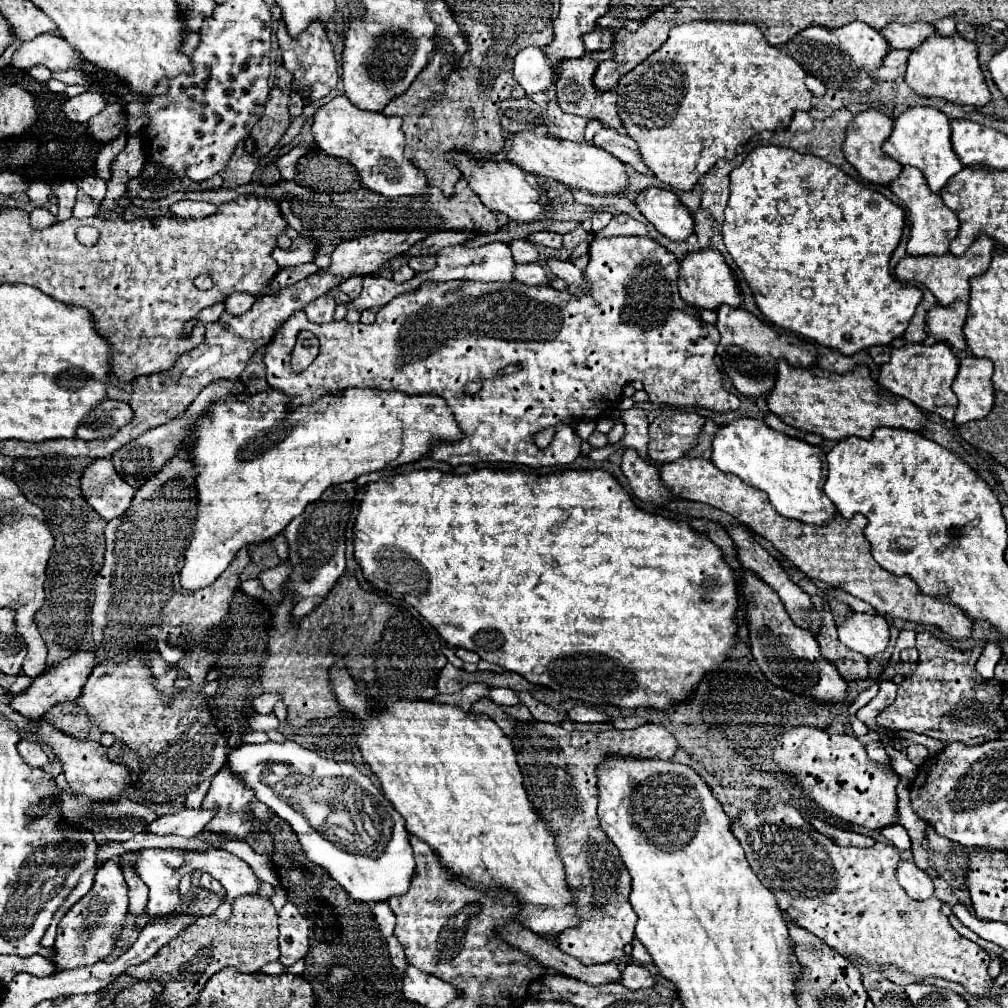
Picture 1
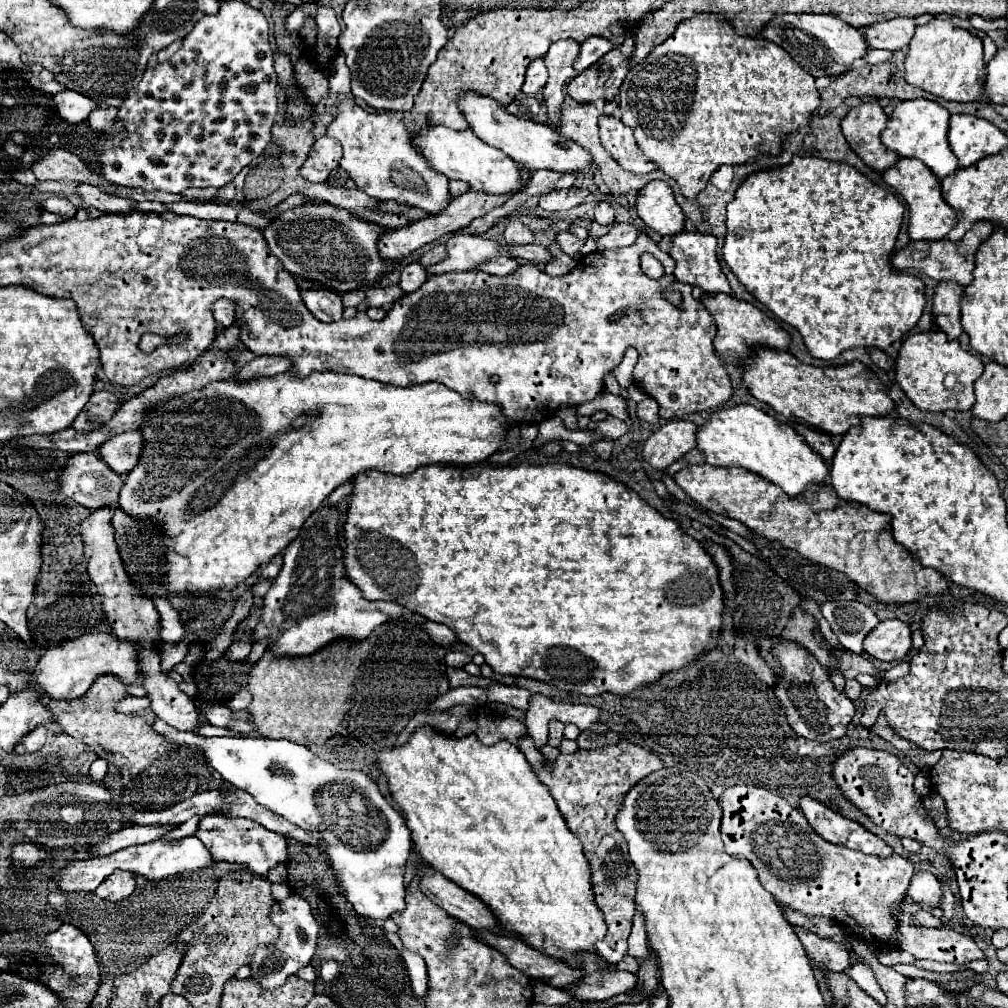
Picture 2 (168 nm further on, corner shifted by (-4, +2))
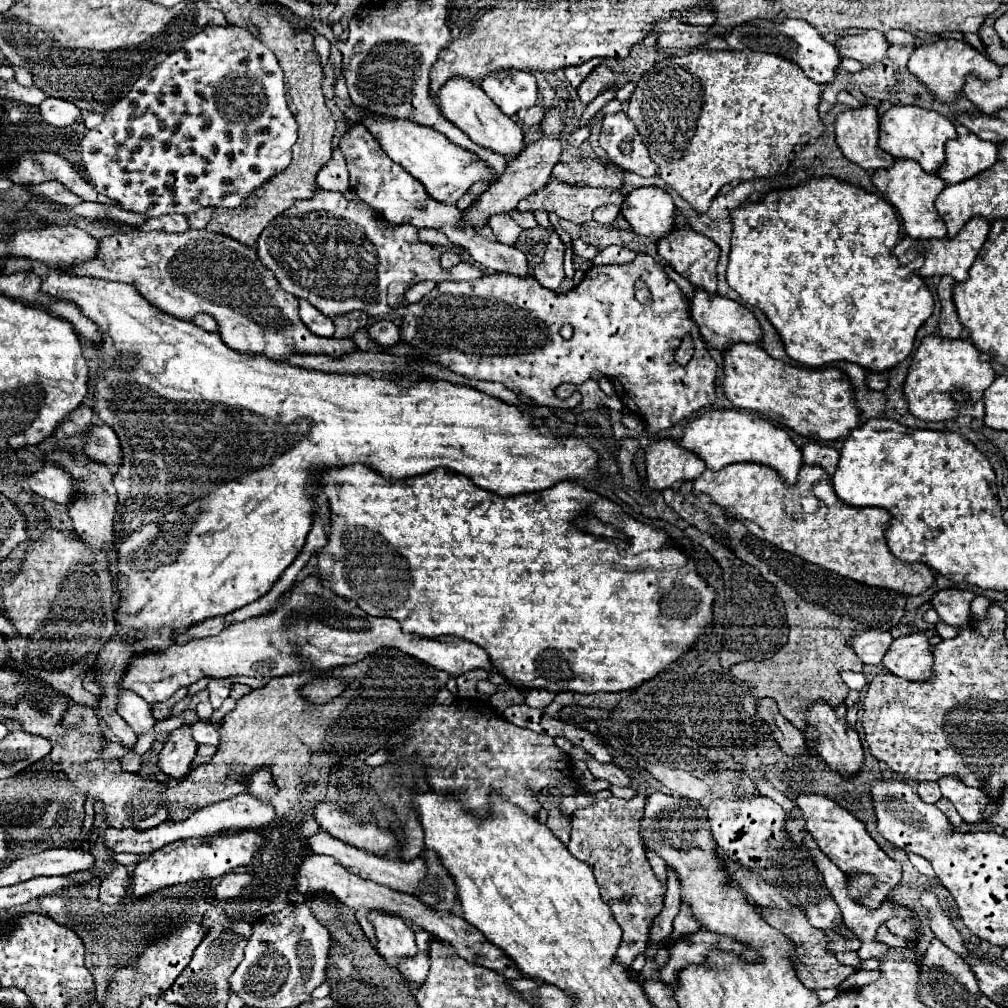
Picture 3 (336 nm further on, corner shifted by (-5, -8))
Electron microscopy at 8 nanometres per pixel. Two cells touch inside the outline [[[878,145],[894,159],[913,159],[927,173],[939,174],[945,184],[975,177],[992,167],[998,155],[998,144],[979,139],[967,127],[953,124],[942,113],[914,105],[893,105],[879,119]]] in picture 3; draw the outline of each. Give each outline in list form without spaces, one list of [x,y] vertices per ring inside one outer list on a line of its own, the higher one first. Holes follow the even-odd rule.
[[[893,105],[879,119],[878,145],[894,159],[913,159],[927,173],[938,174],[945,162],[947,141],[956,138],[956,124],[937,111],[929,111],[914,105]]]
[[[958,123],[956,131],[956,138],[945,144],[945,162],[938,171],[945,184],[971,179],[997,162],[998,144],[979,139],[967,127]]]

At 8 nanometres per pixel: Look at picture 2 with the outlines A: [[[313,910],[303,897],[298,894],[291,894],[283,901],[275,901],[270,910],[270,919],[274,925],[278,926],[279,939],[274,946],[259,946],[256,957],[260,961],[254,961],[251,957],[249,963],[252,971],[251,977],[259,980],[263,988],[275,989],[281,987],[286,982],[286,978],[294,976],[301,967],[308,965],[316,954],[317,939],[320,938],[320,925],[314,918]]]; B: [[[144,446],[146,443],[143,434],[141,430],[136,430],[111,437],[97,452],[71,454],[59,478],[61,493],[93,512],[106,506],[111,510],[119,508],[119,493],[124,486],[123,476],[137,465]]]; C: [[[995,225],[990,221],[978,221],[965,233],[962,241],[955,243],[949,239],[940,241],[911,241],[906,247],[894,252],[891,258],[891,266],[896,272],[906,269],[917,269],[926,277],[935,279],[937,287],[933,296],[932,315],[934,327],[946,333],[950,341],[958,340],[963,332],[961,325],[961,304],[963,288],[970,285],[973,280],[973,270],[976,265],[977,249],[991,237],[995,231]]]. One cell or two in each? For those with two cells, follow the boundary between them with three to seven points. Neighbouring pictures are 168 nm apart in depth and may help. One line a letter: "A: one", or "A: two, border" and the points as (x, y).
A: one
B: two, border (97, 452), (106, 464), (122, 476)
C: two, border (938, 282), (952, 281), (962, 288)

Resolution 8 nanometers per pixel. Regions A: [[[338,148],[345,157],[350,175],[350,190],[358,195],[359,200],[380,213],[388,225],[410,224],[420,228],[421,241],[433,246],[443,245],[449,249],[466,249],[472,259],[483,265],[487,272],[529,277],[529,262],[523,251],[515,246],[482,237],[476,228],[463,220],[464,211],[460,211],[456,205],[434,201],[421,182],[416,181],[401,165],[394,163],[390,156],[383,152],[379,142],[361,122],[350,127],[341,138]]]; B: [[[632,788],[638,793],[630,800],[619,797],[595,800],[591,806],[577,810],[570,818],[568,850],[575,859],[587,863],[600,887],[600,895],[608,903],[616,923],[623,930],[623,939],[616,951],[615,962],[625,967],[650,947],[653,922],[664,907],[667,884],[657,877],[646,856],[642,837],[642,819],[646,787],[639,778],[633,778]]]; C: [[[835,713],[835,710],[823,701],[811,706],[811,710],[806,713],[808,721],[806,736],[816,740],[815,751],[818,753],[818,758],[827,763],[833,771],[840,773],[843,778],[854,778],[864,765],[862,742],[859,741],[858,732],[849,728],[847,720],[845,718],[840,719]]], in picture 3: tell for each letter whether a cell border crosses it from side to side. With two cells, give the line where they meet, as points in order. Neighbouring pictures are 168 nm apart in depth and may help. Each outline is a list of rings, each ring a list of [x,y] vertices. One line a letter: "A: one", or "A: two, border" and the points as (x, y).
A: two, border (420, 228), (430, 227), (439, 230), (459, 248)
B: one
C: one

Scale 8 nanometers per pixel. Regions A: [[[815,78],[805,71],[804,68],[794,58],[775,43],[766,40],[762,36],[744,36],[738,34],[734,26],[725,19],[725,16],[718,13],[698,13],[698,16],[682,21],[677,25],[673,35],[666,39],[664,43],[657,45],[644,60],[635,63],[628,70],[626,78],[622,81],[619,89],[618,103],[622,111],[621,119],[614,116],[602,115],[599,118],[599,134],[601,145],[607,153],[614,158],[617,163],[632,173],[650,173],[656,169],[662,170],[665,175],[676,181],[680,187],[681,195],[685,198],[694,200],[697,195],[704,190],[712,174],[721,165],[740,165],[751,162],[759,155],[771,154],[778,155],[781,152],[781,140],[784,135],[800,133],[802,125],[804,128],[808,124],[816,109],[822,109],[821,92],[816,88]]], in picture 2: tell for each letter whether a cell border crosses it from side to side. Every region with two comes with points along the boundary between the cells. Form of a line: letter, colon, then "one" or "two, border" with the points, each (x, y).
A: two, border (621, 119), (632, 129), (632, 134), (637, 144), (657, 168)

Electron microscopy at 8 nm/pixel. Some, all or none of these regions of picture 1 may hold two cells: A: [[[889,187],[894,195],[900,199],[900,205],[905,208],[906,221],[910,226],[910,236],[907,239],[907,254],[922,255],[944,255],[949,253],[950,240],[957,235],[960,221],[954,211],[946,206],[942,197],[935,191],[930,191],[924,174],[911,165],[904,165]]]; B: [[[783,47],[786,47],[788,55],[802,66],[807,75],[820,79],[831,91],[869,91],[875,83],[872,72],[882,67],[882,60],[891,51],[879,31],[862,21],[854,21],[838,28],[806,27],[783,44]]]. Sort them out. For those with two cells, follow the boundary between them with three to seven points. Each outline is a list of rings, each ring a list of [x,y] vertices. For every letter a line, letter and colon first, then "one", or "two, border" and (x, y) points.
A: one
B: one

